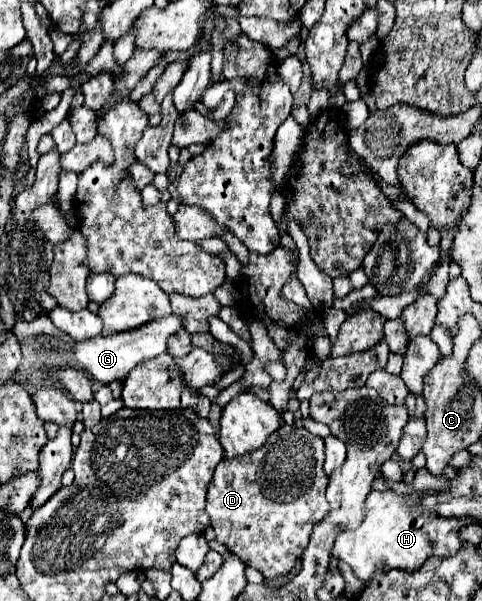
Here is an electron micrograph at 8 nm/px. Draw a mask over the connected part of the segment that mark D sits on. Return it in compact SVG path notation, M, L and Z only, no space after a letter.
M282 424L272 438L252 454L238 458L224 458L212 476L212 486L206 494L206 512L210 514L216 540L224 544L232 554L236 554L246 566L252 566L264 574L266 580L286 576L296 560L302 556L304 546L312 534L312 526L320 522L330 510L324 496L328 486L328 476L324 474L324 442L318 436L312 436L304 428Z

